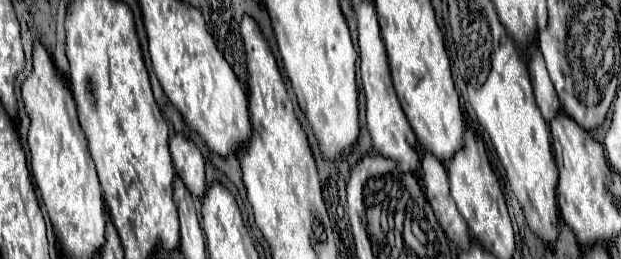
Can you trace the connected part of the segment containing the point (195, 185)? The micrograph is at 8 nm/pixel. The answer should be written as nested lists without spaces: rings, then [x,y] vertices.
[[[175,134],[169,140],[171,158],[175,164],[177,174],[183,178],[187,190],[191,190],[193,196],[205,194],[205,160],[201,156],[201,150],[185,138],[183,134]]]

